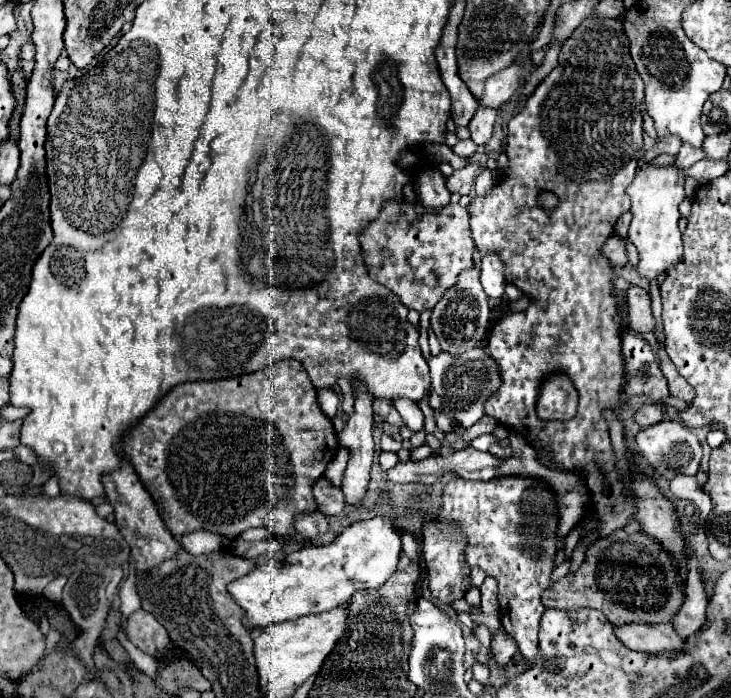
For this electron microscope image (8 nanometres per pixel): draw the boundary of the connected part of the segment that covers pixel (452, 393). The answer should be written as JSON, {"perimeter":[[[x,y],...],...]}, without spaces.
{"perimeter":[[[471,348],[463,352],[459,358],[453,358],[451,354],[437,354],[427,360],[433,392],[437,392],[445,404],[445,412],[459,422],[459,426],[469,428],[473,426],[483,414],[483,402],[487,400],[487,394],[493,394],[499,390],[499,368],[495,362],[491,362],[487,350],[483,348]]]}

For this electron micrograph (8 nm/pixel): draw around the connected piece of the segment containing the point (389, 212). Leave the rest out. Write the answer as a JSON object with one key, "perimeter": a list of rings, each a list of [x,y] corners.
{"perimeter":[[[405,198],[385,200],[379,216],[359,232],[359,244],[371,278],[397,294],[403,306],[417,312],[433,310],[445,290],[457,284],[459,274],[473,266],[469,214],[461,204],[427,210]]]}

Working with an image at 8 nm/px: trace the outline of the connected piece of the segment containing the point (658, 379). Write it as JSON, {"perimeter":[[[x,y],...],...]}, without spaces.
{"perimeter":[[[623,332],[623,358],[627,368],[627,386],[623,388],[623,398],[641,394],[655,402],[669,398],[667,380],[655,362],[655,354],[645,338]]]}

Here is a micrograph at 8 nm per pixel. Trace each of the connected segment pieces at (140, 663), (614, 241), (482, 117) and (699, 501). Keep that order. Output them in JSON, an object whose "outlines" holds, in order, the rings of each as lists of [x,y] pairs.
{"outlines":[[[[121,628],[117,630],[117,636],[120,644],[129,654],[130,659],[136,664],[136,666],[144,674],[147,674],[153,681],[157,680],[157,672],[159,672],[159,663],[156,659],[143,653],[135,645],[133,645],[125,635],[125,632]]],[[[611,236],[605,246],[603,246],[603,254],[609,256],[609,260],[613,262],[613,266],[625,266],[627,264],[627,252],[625,252],[625,238],[621,236]]],[[[479,108],[475,112],[475,116],[471,118],[469,122],[469,132],[471,132],[471,140],[475,144],[487,144],[489,138],[491,138],[491,132],[493,132],[493,122],[495,122],[495,116],[497,112],[495,110],[483,110]]],[[[677,476],[670,481],[669,489],[675,498],[691,500],[693,504],[697,504],[703,518],[709,514],[711,500],[707,494],[703,494],[703,486],[695,476]]]]}

